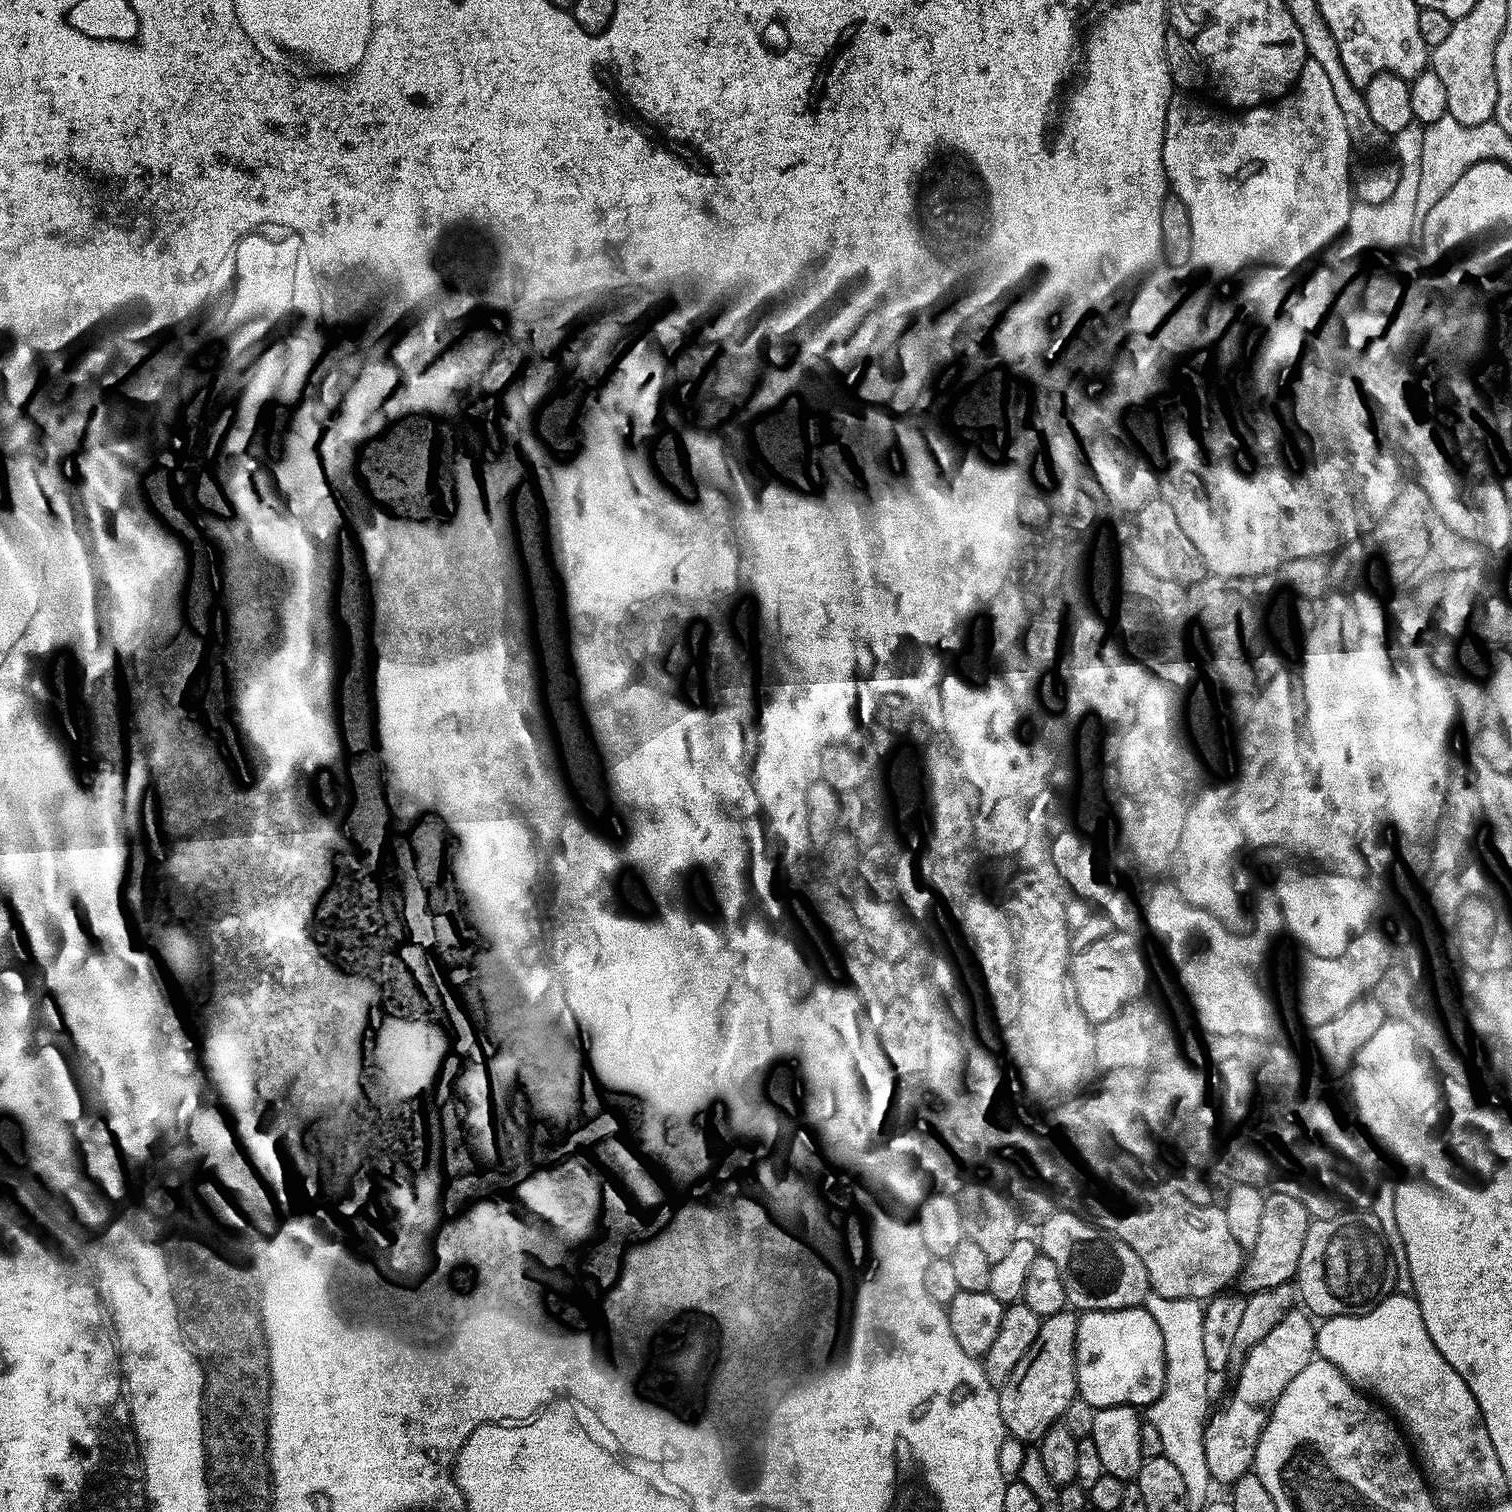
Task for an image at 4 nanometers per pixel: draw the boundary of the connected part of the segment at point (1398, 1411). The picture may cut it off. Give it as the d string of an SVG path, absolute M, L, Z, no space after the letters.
M1385 1295L1384 1300L1378 1302L1374 1310L1370 1310L1370 1314L1333 1320L1321 1328L1324 1329L1320 1332L1320 1344L1318 1340L1319 1351L1339 1364L1357 1388L1392 1413L1405 1444L1417 1457L1424 1456L1425 1469L1428 1467L1430 1471L1436 1472L1440 1468L1450 1487L1482 1496L1478 1498L1507 1493L1504 1491L1510 1488L1510 1482L1498 1458L1498 1450L1494 1450L1494 1442L1490 1442L1490 1434L1486 1434L1478 1406L1474 1406L1466 1386L1458 1382L1458 1374L1454 1374L1454 1370L1450 1370L1450 1366L1446 1366L1438 1354L1434 1342L1428 1337L1424 1319L1420 1316L1420 1307L1411 1295Z

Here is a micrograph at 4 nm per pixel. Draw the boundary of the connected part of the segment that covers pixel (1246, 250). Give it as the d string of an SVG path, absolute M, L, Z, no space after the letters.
M1311 58L1304 61L1302 70L1300 71L1300 76L1296 80L1295 85L1291 92L1286 96L1280 97L1279 100L1259 104L1256 108L1250 108L1241 111L1239 114L1232 115L1227 111L1215 112L1212 108L1199 108L1192 100L1183 100L1180 94L1173 95L1172 100L1168 104L1168 109L1166 110L1166 126L1164 127L1164 141L1162 142L1162 162L1164 163L1164 173L1168 179L1171 191L1178 198L1182 198L1182 202L1186 202L1186 210L1190 210L1190 234L1192 235L1192 264L1195 267L1200 267L1202 271L1209 272L1212 276L1236 276L1239 274L1243 268L1248 268L1247 270L1255 269L1257 266L1271 266L1273 268L1287 268L1289 270L1300 270L1305 267L1303 266L1307 260L1312 260L1324 247L1329 244L1329 246L1335 245L1339 241L1340 237L1344 234L1344 228L1350 222L1350 210L1352 209L1354 203L1354 186L1350 181L1350 172L1348 176L1348 159L1354 155L1354 149L1352 147L1352 139L1348 137L1346 132L1346 121L1342 118L1342 109L1338 106L1337 99L1334 98L1334 89L1330 86L1330 78L1326 74L1326 70L1322 70L1322 66L1318 66L1318 62Z

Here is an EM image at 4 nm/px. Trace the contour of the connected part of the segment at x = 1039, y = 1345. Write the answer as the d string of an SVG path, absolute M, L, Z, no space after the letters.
M1063 1311L1054 1314L1050 1318L1039 1321L1036 1332L1027 1348L1015 1357L1016 1372L1008 1372L1004 1376L1004 1381L998 1384L998 1395L1000 1397L1000 1417L1005 1429L1012 1432L1019 1438L1039 1437L1040 1431L1055 1416L1060 1415L1062 1406L1072 1395L1072 1322Z

